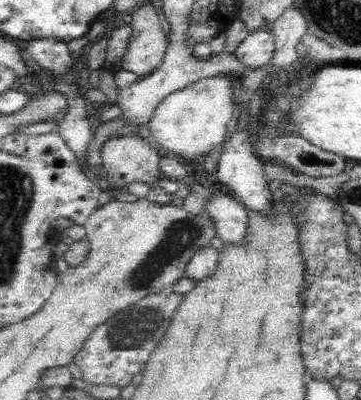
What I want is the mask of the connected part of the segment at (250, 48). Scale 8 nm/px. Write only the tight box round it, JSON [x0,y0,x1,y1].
[233,28,275,70]

